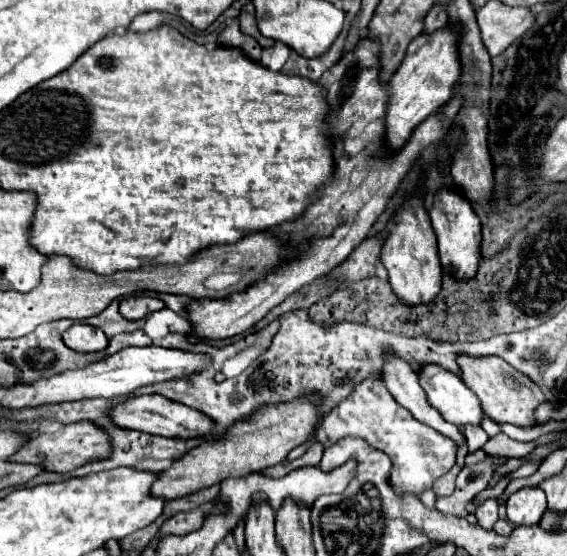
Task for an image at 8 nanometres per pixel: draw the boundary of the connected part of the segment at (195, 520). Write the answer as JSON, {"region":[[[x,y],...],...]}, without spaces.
{"region":[[[212,502],[204,504],[202,508],[196,508],[196,510],[190,510],[190,512],[178,512],[174,514],[170,520],[166,520],[158,532],[160,534],[188,534],[196,528],[202,526],[202,518],[204,518],[204,512],[212,508]]]}

